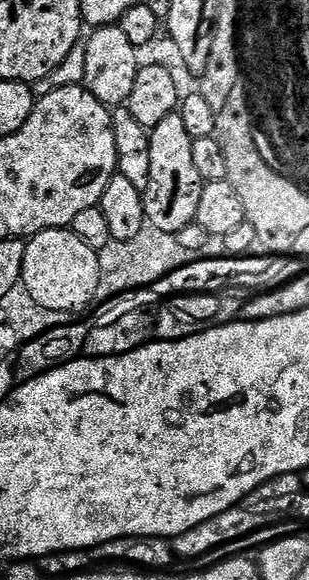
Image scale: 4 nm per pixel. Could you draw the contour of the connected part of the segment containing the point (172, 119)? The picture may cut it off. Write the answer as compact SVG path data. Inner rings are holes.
M177 112L165 116L165 120L161 120L161 124L154 126L149 133L149 186L142 192L143 216L153 228L177 234L195 222L205 181L193 164L193 140L185 128L185 120L181 120Z

